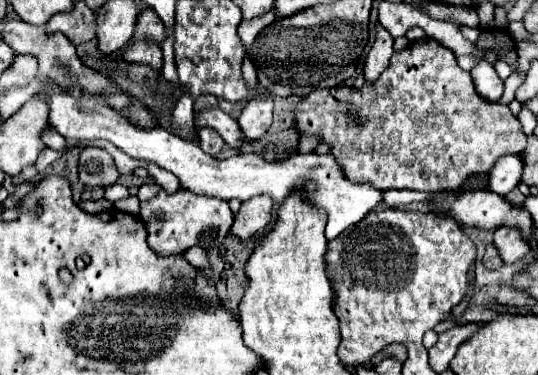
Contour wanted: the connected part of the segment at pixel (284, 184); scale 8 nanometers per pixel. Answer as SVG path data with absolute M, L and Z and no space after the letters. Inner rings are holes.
M59 86L53 88L49 96L49 122L51 126L65 138L79 140L79 138L103 138L113 142L125 154L135 160L151 162L159 168L173 172L179 178L181 190L197 192L203 196L219 196L221 200L237 198L245 202L251 196L271 196L275 204L281 204L291 194L301 194L311 206L325 210L329 222L325 228L327 240L337 238L345 228L357 224L373 206L381 204L383 196L381 190L371 188L371 184L353 184L349 182L341 168L335 164L335 158L325 154L293 154L281 162L269 162L255 154L241 154L229 160L217 160L207 156L197 144L185 142L173 136L167 128L159 126L155 130L137 130L131 122L123 120L121 114L113 112L107 106L99 106L93 102L77 102Z

